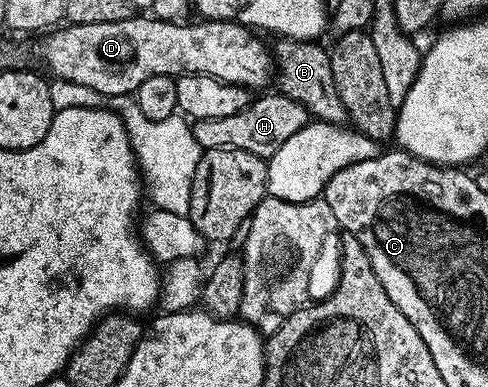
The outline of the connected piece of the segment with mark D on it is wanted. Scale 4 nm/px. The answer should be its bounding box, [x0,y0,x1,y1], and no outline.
[43,16,272,99]

